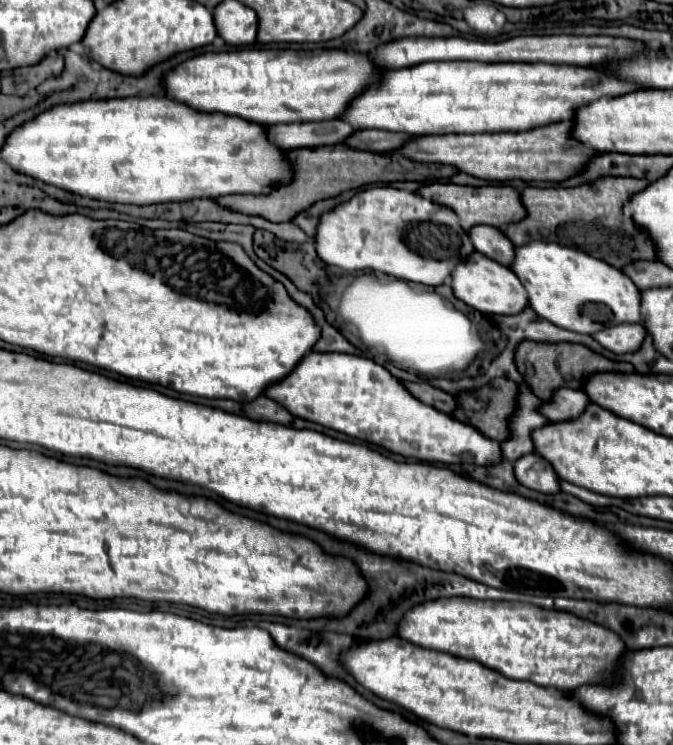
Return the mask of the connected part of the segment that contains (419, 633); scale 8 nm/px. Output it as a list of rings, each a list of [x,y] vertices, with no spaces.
[[[439,598],[423,604],[415,604],[405,612],[397,624],[397,634],[417,646],[447,652],[457,658],[471,658],[479,664],[503,674],[511,680],[527,680],[537,686],[553,686],[557,690],[579,688],[589,680],[607,680],[603,676],[609,664],[617,664],[617,656],[625,652],[625,644],[599,624],[585,622],[569,612],[545,610],[525,602],[495,602],[495,600],[473,600],[473,598]]]

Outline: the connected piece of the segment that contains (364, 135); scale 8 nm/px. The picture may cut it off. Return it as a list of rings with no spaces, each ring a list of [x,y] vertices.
[[[357,130],[349,138],[343,140],[343,144],[357,148],[357,150],[369,150],[369,152],[387,152],[393,148],[399,148],[409,136],[397,136],[393,132],[377,132],[377,130]]]

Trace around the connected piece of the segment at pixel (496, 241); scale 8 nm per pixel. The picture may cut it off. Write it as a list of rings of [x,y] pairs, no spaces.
[[[475,226],[469,230],[469,238],[473,242],[473,248],[487,258],[509,266],[509,260],[513,260],[513,244],[501,236],[501,232],[493,226]]]

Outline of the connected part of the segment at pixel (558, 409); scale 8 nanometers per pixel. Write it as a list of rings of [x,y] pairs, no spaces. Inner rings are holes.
[[[559,388],[555,392],[555,398],[541,406],[541,412],[549,418],[549,422],[563,422],[579,418],[589,404],[591,400],[583,390]]]

